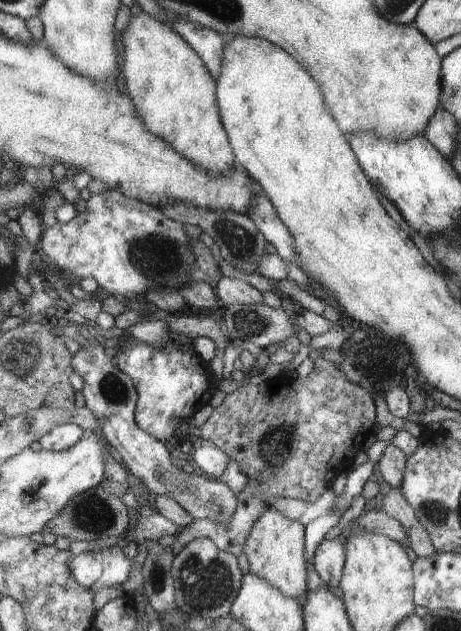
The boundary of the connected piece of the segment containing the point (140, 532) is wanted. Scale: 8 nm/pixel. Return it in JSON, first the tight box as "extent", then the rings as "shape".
{"extent":[127,513,184,545],"shape":[[[155,513],[150,517],[140,517],[139,520],[134,520],[127,535],[132,537],[132,541],[138,545],[158,538],[163,540],[165,536],[171,536],[173,540],[183,529],[184,526],[173,524],[161,513]]]}

